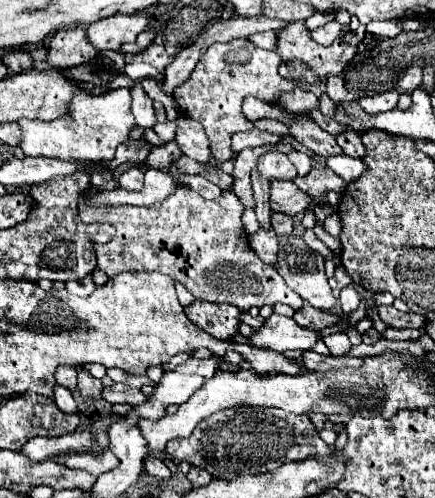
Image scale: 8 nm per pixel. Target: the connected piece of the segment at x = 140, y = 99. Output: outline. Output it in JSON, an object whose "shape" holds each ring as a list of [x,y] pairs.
{"shape":[[[135,85],[131,89],[131,95],[133,95],[133,103],[131,103],[131,111],[135,115],[135,121],[139,127],[153,127],[155,125],[155,111],[153,111],[153,105],[151,105],[151,99],[147,97],[147,93],[143,91],[141,85]]]}

